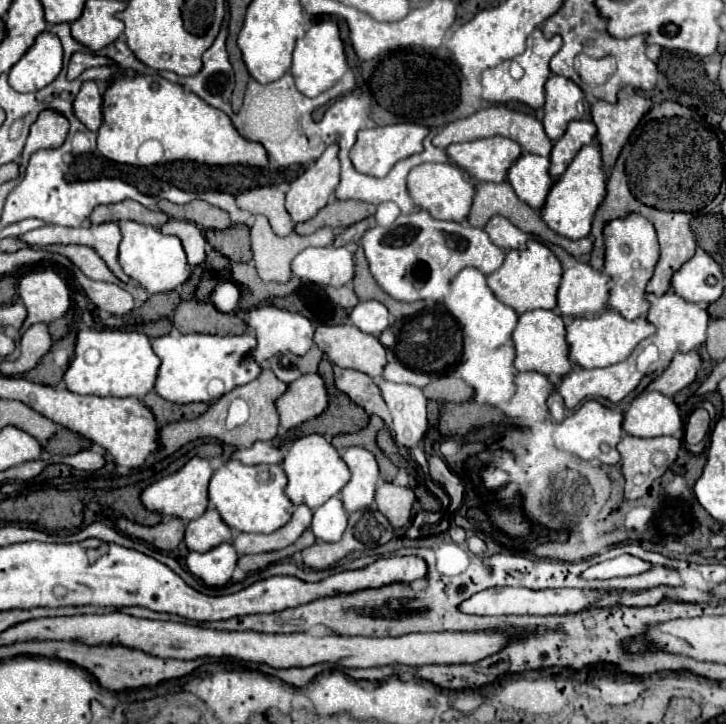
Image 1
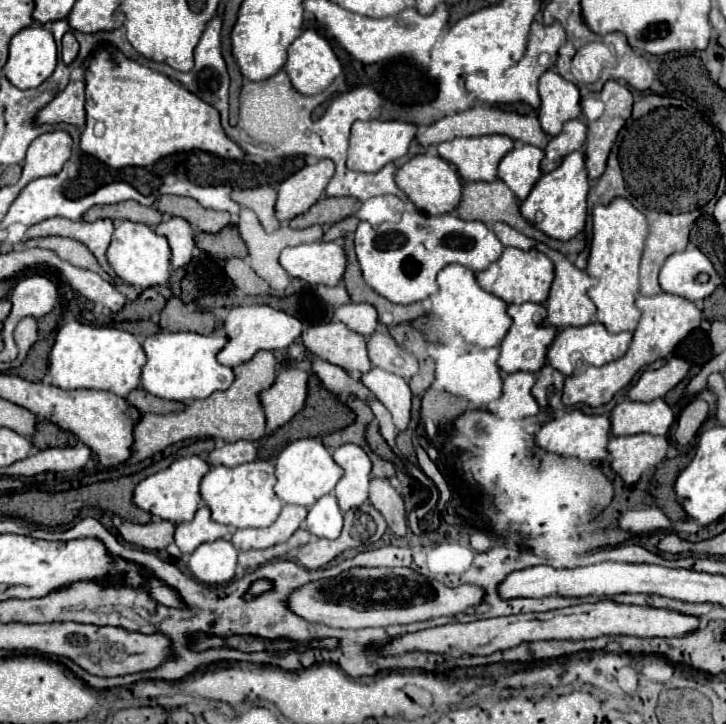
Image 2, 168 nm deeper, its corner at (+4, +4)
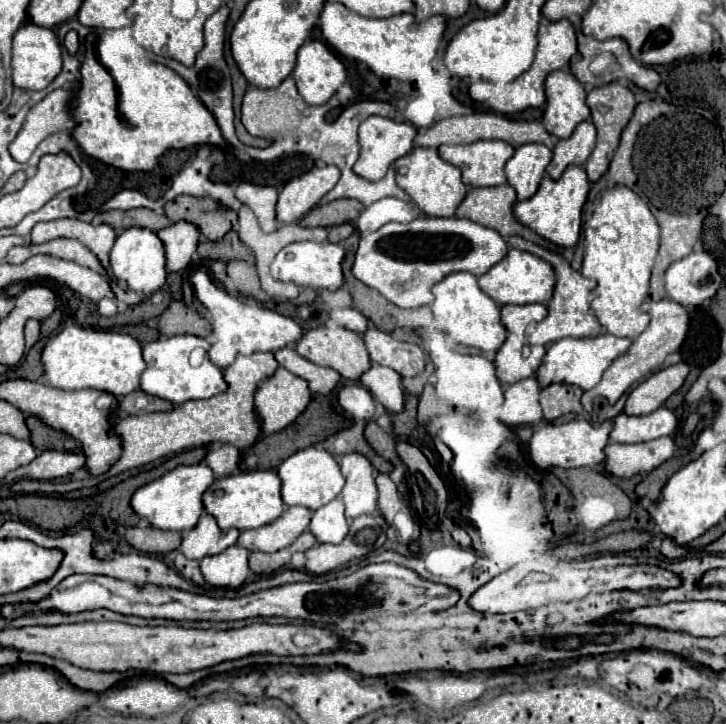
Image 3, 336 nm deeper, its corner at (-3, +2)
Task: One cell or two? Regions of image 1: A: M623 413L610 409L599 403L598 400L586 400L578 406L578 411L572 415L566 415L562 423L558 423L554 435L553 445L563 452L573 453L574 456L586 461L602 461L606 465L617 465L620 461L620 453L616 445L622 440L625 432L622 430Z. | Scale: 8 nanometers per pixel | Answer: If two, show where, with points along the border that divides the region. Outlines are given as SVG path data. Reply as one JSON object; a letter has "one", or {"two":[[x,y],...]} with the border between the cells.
{"A":"one"}

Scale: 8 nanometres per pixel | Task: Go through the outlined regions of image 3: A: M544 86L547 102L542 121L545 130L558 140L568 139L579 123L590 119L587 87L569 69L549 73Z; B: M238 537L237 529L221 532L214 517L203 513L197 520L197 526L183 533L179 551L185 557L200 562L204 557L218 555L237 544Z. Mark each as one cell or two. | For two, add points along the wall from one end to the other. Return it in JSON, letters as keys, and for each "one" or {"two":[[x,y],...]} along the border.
{"A":"one","B":"one"}

